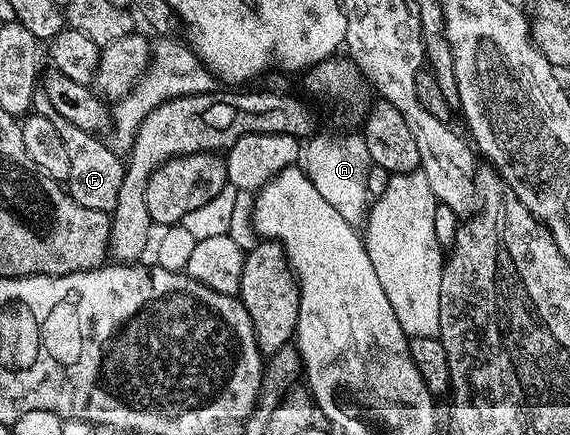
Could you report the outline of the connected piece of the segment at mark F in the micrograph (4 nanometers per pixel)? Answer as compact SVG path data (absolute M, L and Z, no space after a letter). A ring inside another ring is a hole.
M37 92L33 96L32 113L39 116L47 116L47 120L51 120L55 124L55 128L59 132L59 140L63 140L63 152L67 152L69 157L69 176L67 179L67 193L83 208L95 208L99 212L109 214L115 208L115 204L119 200L119 188L123 184L123 176L125 175L125 162L112 150L109 146L104 146L100 142L100 137L94 136L90 131L83 128L75 128L75 124L71 124L67 120L63 120L59 116L59 112L55 112L55 108L51 108L51 100L47 100L44 92Z

